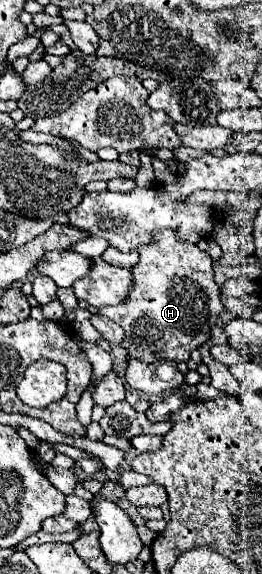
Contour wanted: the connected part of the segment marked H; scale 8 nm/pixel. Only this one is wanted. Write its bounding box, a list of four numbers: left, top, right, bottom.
[99,231,223,363]

